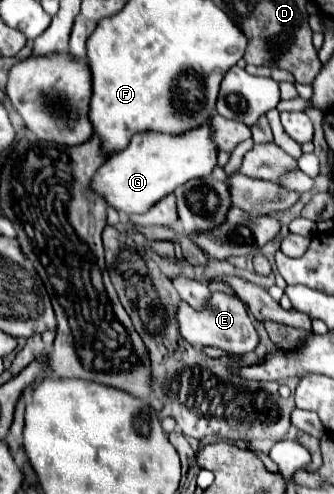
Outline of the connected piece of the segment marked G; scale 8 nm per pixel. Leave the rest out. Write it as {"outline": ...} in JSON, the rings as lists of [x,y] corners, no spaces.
{"outline":[[[209,123],[181,133],[181,135],[165,135],[165,133],[135,133],[129,145],[111,155],[101,169],[93,175],[89,183],[89,191],[97,193],[109,207],[123,211],[125,215],[147,213],[157,201],[173,193],[179,185],[195,177],[209,177],[213,167],[217,165],[217,145],[211,141]]]}

